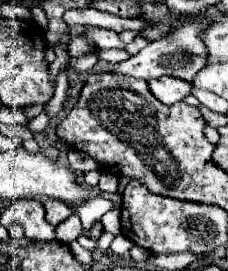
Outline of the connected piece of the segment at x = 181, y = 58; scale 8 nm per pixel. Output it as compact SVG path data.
M198 16L190 24L180 24L178 28L174 28L174 34L160 36L158 40L152 40L144 50L140 50L130 60L126 60L122 64L114 64L112 72L126 74L132 78L142 78L142 80L174 76L174 78L192 82L194 76L206 66L206 46L202 44L202 36L198 36L198 32L202 32L202 28L206 28L206 24L210 24L210 20L206 16Z

